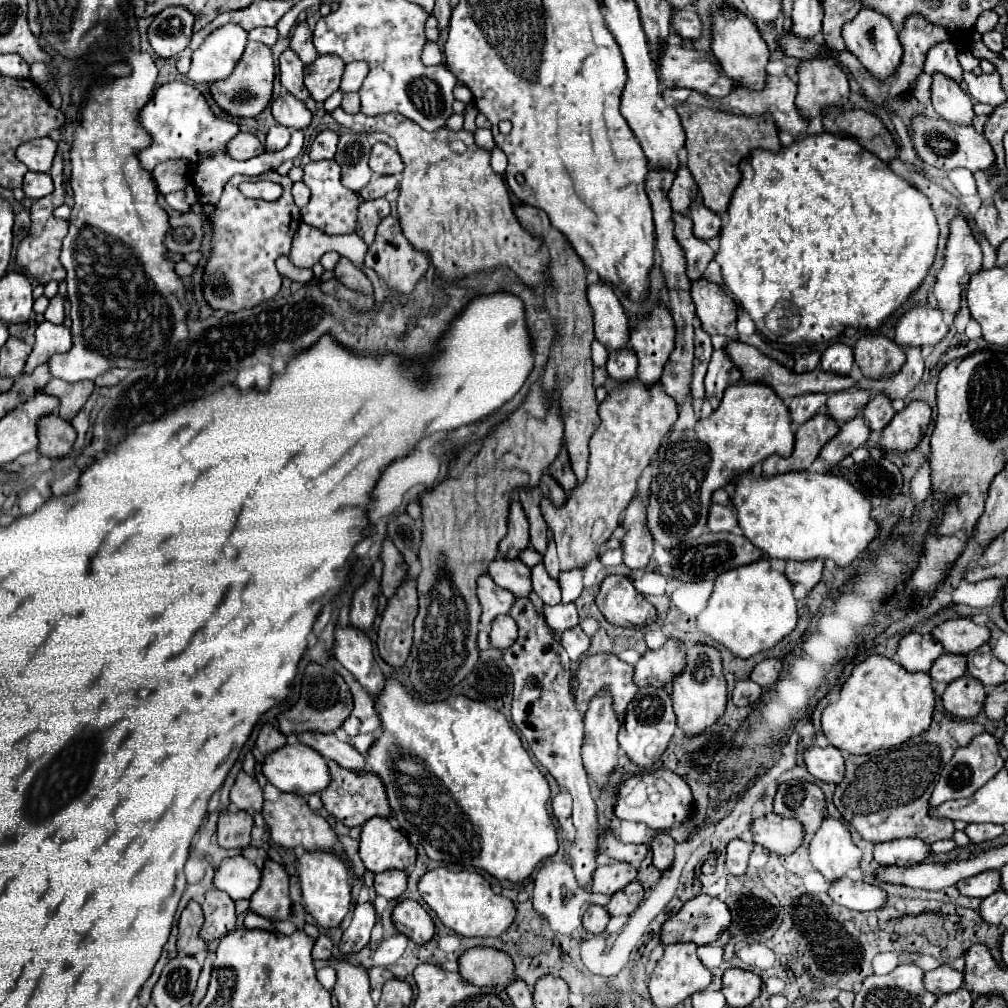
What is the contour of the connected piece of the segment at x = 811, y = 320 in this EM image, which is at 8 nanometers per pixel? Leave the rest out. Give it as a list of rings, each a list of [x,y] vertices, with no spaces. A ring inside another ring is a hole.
[[[828,131],[806,135],[802,141],[794,141],[792,145],[782,147],[780,151],[756,149],[748,157],[742,159],[738,169],[742,173],[742,181],[738,183],[732,195],[732,201],[728,207],[728,223],[722,227],[718,235],[720,249],[716,253],[716,261],[722,267],[722,277],[730,293],[750,313],[750,317],[756,323],[756,329],[770,341],[800,343],[802,339],[806,339],[806,343],[826,343],[826,341],[836,339],[844,331],[844,327],[876,329],[884,323],[884,319],[890,313],[894,313],[906,301],[906,297],[912,291],[918,289],[918,285],[926,277],[926,271],[934,261],[936,243],[938,243],[938,225],[936,225],[930,199],[916,185],[896,175],[888,167],[888,163],[874,157],[870,151],[862,149],[854,139],[832,135]]]

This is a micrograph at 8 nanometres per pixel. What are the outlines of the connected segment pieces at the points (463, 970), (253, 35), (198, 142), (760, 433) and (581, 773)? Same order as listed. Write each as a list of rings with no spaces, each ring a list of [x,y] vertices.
[[[492,947],[466,949],[458,959],[458,971],[472,985],[486,985],[500,991],[516,979],[510,955]]]
[[[262,27],[262,29],[252,29],[248,31],[248,41],[260,41],[268,47],[272,47],[278,41],[276,27]]]
[[[186,83],[160,85],[154,91],[148,105],[142,109],[140,123],[152,135],[152,145],[140,153],[140,163],[144,165],[144,169],[152,171],[156,165],[160,165],[162,161],[170,161],[170,159],[186,161],[190,183],[194,187],[198,187],[198,201],[202,205],[206,205],[206,203],[216,205],[220,201],[226,181],[230,177],[234,177],[236,173],[256,177],[256,175],[268,173],[268,171],[276,171],[284,161],[296,159],[302,149],[302,143],[304,143],[302,131],[292,131],[290,143],[286,145],[286,149],[282,149],[278,153],[264,151],[262,155],[252,157],[248,161],[232,159],[226,151],[226,145],[238,133],[238,125],[232,121],[214,117],[206,105],[202,93],[196,87],[186,85]]]
[[[738,381],[734,385],[728,385],[722,397],[722,403],[716,411],[712,411],[710,417],[698,419],[694,429],[686,429],[682,433],[672,431],[668,435],[658,453],[652,457],[652,495],[648,503],[648,529],[654,535],[654,539],[664,545],[666,549],[678,545],[680,541],[694,539],[706,531],[706,515],[710,507],[710,495],[728,485],[736,473],[750,471],[756,463],[764,461],[766,457],[778,453],[782,457],[792,455],[794,445],[794,431],[792,431],[792,419],[786,403],[770,389],[768,385],[750,385],[744,381]]]
[[[518,597],[510,609],[510,617],[518,625],[518,639],[512,647],[504,649],[504,661],[512,671],[514,677],[514,699],[512,699],[512,721],[520,735],[528,741],[532,755],[548,769],[548,773],[556,779],[560,789],[568,791],[574,799],[574,827],[576,827],[576,843],[570,849],[574,873],[580,887],[586,887],[592,881],[592,871],[596,869],[596,837],[600,835],[598,817],[596,817],[596,805],[590,795],[586,769],[582,765],[580,747],[582,747],[582,733],[584,733],[584,715],[578,713],[578,707],[574,703],[574,697],[570,693],[570,681],[572,681],[572,661],[564,647],[556,641],[554,631],[546,625],[546,619],[534,609],[532,601],[528,597]]]

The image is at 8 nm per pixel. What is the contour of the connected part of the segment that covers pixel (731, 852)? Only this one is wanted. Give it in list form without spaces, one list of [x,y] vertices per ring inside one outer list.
[[[732,839],[726,847],[726,869],[732,875],[742,875],[748,865],[748,855],[752,853],[754,843],[746,843],[740,839]]]

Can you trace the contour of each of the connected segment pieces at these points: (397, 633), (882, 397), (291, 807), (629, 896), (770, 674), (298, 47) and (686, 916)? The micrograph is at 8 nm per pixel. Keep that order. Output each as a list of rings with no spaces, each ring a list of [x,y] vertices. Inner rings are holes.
[[[412,575],[398,587],[398,593],[388,599],[388,605],[380,617],[378,625],[378,653],[380,657],[394,667],[406,663],[412,633],[414,633],[414,617],[418,613],[418,595],[414,587]]]
[[[876,393],[872,395],[872,399],[868,401],[868,405],[864,407],[864,419],[868,421],[870,429],[884,429],[890,419],[894,417],[894,407],[890,397],[886,397],[886,393]]]
[[[280,793],[276,801],[264,801],[262,807],[264,821],[270,829],[270,837],[274,843],[282,847],[304,847],[304,849],[334,849],[336,833],[330,829],[324,817],[320,817],[316,811],[312,811],[302,795],[296,793]]]
[[[632,881],[630,885],[626,885],[624,889],[616,891],[610,897],[606,909],[608,909],[610,915],[630,915],[640,905],[642,897],[644,897],[642,885],[638,881]]]
[[[766,659],[762,663],[758,663],[754,669],[752,669],[752,675],[750,679],[754,683],[758,683],[760,687],[770,687],[778,681],[778,673],[782,669],[782,663],[780,659]]]
[[[300,21],[294,27],[294,33],[290,37],[290,49],[298,53],[304,65],[310,65],[318,57],[318,51],[314,49],[314,43],[312,43],[312,31],[306,21]]]
[[[698,895],[682,905],[682,909],[672,915],[660,931],[660,943],[686,943],[708,945],[720,937],[720,933],[730,925],[730,911],[724,901],[708,895]]]

